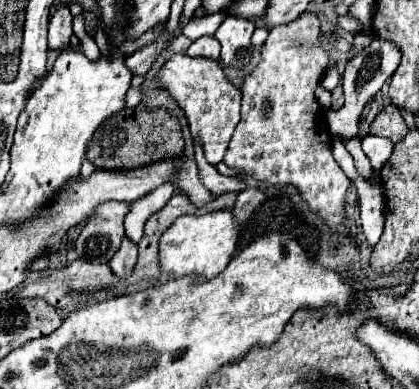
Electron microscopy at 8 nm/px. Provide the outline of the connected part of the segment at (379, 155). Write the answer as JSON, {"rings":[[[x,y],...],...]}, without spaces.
{"rings":[[[365,136],[361,138],[361,146],[363,146],[365,156],[371,160],[373,168],[381,168],[393,150],[393,142],[381,136]]]}

